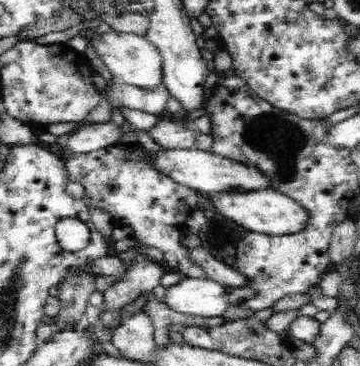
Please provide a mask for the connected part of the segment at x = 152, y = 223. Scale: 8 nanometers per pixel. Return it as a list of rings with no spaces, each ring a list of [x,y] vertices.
[[[112,145],[92,153],[74,153],[71,159],[63,159],[63,165],[70,182],[75,182],[86,190],[85,198],[82,198],[81,201],[85,202],[87,207],[92,205],[104,209],[116,225],[126,224],[132,227],[134,239],[141,241],[143,247],[149,246],[161,250],[169,267],[181,271],[186,277],[205,278],[205,272],[199,265],[190,261],[190,251],[181,242],[181,237],[187,230],[185,224],[187,216],[200,207],[199,199],[203,195],[195,189],[179,185],[163,173],[159,173],[157,168],[153,168],[154,165],[150,165],[150,161],[144,159],[130,161],[127,157],[129,153],[130,147],[118,149]]]

